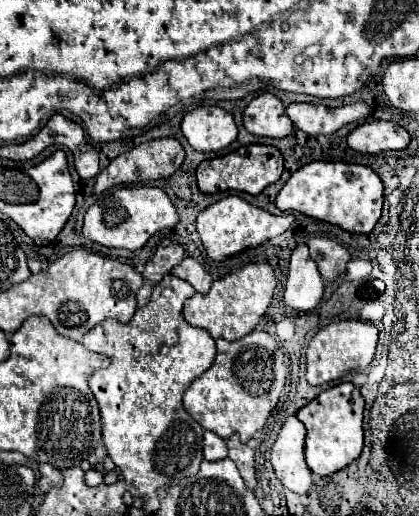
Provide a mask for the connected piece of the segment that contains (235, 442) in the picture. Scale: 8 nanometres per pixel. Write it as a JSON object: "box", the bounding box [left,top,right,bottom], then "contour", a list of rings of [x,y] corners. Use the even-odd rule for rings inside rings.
{"box":[227,434,257,488],"contour":[[[233,434],[231,438],[227,438],[227,448],[229,448],[229,458],[237,464],[237,468],[241,472],[245,484],[249,488],[255,488],[257,480],[255,480],[255,466],[253,466],[255,464],[253,450],[247,444],[243,444],[237,434]]]}

